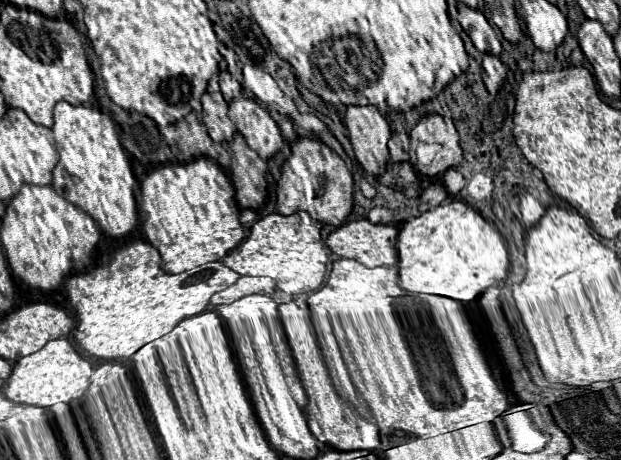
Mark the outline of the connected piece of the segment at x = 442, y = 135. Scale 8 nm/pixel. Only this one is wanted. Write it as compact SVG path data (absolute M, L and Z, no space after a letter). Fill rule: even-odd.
M441 115L424 117L410 131L410 163L423 176L434 178L442 175L446 169L462 163L464 155L460 149L460 136L451 118ZM419 143L440 143L442 151L428 165L418 163L416 148Z

